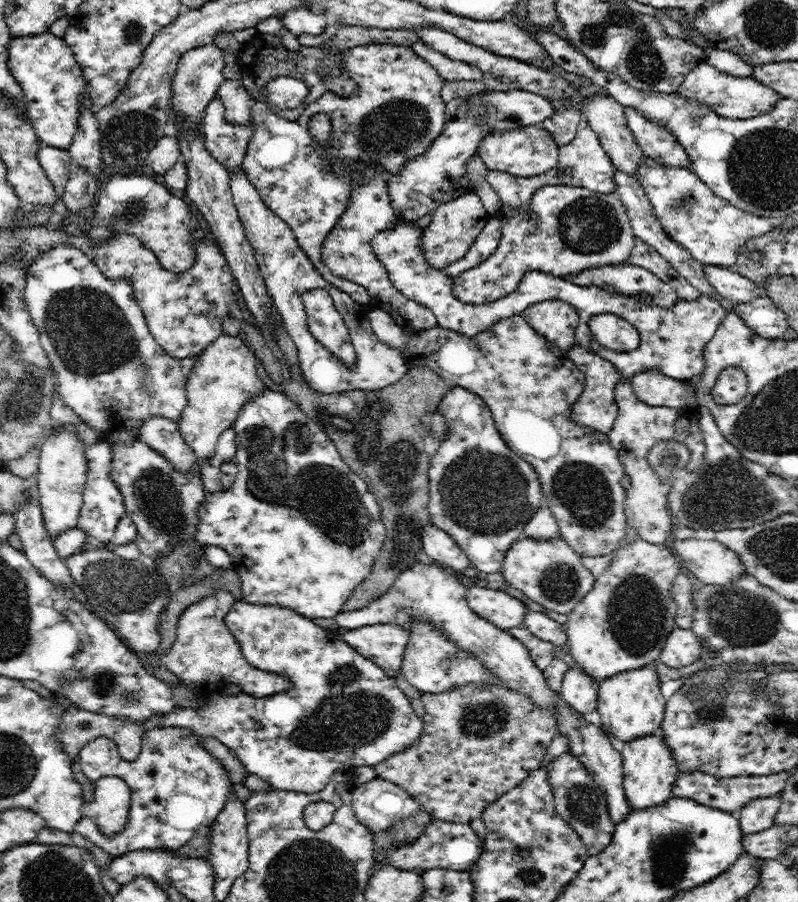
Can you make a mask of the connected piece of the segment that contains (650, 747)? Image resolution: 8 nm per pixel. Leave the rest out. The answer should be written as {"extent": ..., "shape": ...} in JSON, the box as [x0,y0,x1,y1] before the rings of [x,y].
{"extent":[621,732,679,810],"shape":[[[662,732],[625,743],[621,757],[624,772],[623,786],[629,805],[633,810],[648,808],[654,804],[664,804],[670,796],[673,796],[672,788],[679,770],[670,747],[664,741]]]}

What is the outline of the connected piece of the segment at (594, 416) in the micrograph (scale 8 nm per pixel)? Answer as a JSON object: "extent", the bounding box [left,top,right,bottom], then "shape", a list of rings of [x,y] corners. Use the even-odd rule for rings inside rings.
{"extent":[568,344,620,434],"shape":[[[578,344],[569,348],[568,353],[585,377],[584,390],[580,398],[572,404],[570,415],[572,415],[574,421],[578,422],[578,425],[592,427],[607,434],[614,426],[618,412],[618,403],[615,401],[615,388],[619,383],[620,375],[615,368],[615,364]]]}

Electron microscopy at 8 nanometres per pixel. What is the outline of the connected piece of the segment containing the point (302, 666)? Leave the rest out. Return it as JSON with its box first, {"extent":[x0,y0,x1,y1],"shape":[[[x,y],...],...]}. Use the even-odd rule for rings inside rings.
{"extent":[56,599,423,795],"shape":[[[243,599],[237,600],[226,613],[225,623],[248,663],[271,675],[284,675],[292,684],[288,690],[278,692],[277,697],[263,698],[244,692],[236,696],[218,692],[208,696],[202,711],[176,706],[173,712],[153,718],[144,725],[132,723],[128,718],[96,715],[72,703],[64,709],[62,728],[58,728],[56,735],[62,751],[77,760],[84,746],[99,736],[106,736],[116,742],[122,759],[132,761],[140,755],[141,739],[146,731],[166,727],[186,728],[199,737],[218,739],[242,762],[247,773],[258,775],[273,789],[310,795],[324,791],[338,769],[375,766],[394,754],[406,752],[422,736],[423,718],[416,716],[410,699],[398,688],[395,677],[388,676],[376,663],[345,643],[338,630],[324,629],[290,608],[277,604],[250,604]]]}

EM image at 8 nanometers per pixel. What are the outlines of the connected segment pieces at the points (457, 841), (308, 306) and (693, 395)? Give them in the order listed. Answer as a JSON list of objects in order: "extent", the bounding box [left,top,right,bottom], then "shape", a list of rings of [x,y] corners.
[{"extent":[385,819,483,871],"shape":[[[433,819],[414,842],[409,842],[409,844],[400,847],[389,845],[385,854],[387,854],[386,859],[388,859],[390,866],[402,870],[417,871],[422,869],[427,871],[433,868],[441,868],[468,871],[482,855],[483,844],[483,840],[478,837],[470,824]]]},{"extent":[303,288,356,368],"shape":[[[314,288],[303,296],[307,323],[312,336],[335,354],[348,368],[356,365],[356,351],[348,327],[327,290]]]},{"extent":[631,370,697,408],"shape":[[[658,370],[638,372],[631,379],[635,395],[653,407],[682,408],[697,402],[697,392],[686,381],[676,380]]]}]

